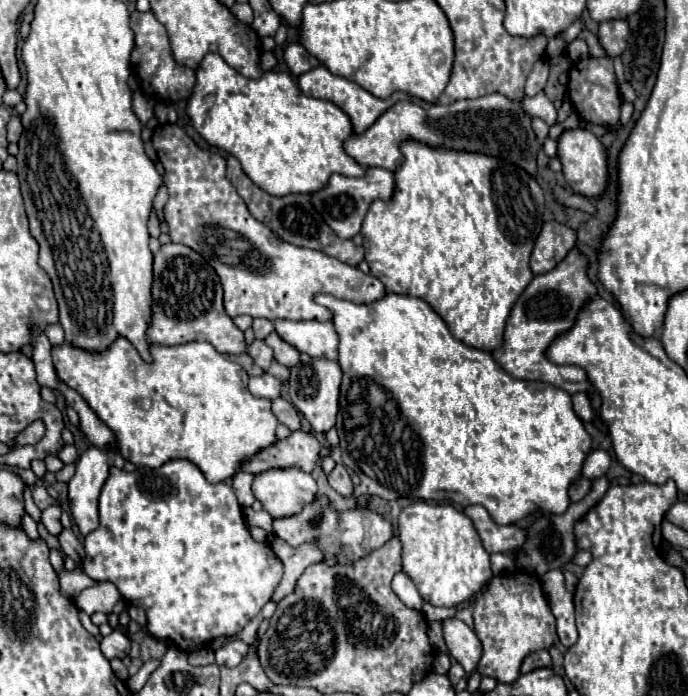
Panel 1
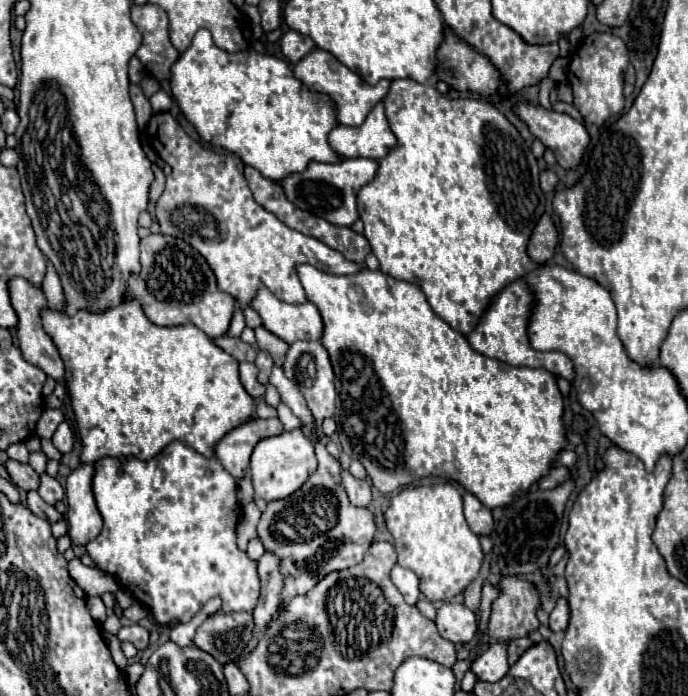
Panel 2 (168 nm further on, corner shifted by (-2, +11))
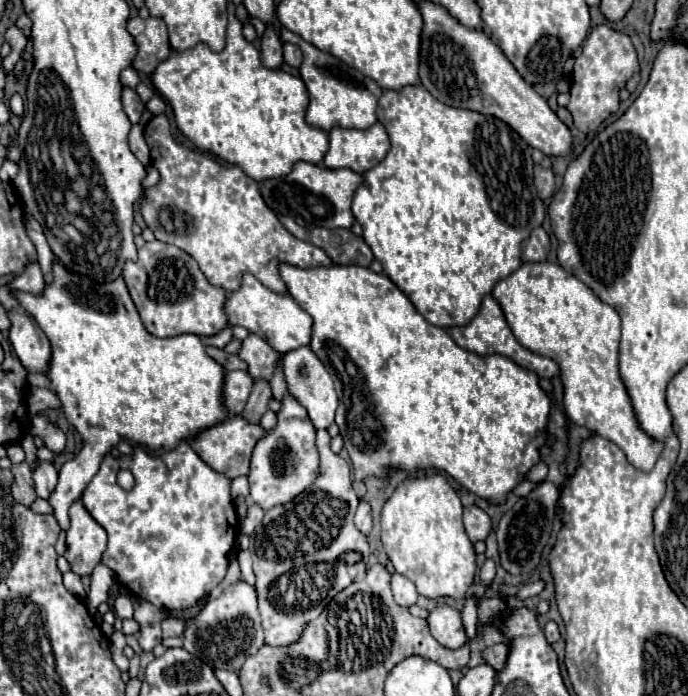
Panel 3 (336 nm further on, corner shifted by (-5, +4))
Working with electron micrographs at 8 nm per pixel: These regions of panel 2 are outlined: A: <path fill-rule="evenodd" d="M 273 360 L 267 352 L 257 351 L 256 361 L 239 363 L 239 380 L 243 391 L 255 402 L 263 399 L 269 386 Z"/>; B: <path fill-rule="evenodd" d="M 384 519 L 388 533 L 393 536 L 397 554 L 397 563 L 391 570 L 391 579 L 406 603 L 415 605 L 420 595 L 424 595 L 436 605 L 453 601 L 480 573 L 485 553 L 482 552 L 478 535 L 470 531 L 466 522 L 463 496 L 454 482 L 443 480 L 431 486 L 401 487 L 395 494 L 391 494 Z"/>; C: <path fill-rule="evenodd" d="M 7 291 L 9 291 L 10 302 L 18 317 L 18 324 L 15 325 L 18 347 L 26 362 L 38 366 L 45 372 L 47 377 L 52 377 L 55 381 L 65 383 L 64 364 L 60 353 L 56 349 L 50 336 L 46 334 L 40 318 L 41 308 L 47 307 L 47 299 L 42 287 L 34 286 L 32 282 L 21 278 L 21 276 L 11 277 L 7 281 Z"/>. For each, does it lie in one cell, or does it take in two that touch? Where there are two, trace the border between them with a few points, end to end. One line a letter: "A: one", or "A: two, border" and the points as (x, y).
A: two, border (253, 362), (257, 369), (257, 380), (266, 386)
B: two, border (396, 563), (407, 567), (418, 578), (419, 592), (421, 594)
C: one

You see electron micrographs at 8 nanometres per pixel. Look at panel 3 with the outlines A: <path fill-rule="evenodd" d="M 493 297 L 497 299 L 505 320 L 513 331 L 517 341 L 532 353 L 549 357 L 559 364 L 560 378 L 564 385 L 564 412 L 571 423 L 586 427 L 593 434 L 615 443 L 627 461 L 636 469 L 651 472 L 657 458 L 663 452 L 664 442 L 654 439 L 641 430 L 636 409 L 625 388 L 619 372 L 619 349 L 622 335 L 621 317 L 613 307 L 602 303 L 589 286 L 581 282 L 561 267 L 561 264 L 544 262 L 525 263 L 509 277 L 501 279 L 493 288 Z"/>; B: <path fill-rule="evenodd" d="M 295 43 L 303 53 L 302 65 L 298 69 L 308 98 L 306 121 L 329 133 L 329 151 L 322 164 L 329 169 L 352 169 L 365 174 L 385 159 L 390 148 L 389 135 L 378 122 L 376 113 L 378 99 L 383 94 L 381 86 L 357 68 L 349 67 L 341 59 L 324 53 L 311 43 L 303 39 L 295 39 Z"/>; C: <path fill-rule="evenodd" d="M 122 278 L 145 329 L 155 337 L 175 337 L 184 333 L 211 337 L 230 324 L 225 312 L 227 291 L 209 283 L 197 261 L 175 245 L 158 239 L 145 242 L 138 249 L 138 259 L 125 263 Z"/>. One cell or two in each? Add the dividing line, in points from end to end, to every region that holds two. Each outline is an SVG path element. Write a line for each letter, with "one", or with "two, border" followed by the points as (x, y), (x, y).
A: one
B: two, border (377, 122), (362, 129), (335, 126), (328, 132)
C: one

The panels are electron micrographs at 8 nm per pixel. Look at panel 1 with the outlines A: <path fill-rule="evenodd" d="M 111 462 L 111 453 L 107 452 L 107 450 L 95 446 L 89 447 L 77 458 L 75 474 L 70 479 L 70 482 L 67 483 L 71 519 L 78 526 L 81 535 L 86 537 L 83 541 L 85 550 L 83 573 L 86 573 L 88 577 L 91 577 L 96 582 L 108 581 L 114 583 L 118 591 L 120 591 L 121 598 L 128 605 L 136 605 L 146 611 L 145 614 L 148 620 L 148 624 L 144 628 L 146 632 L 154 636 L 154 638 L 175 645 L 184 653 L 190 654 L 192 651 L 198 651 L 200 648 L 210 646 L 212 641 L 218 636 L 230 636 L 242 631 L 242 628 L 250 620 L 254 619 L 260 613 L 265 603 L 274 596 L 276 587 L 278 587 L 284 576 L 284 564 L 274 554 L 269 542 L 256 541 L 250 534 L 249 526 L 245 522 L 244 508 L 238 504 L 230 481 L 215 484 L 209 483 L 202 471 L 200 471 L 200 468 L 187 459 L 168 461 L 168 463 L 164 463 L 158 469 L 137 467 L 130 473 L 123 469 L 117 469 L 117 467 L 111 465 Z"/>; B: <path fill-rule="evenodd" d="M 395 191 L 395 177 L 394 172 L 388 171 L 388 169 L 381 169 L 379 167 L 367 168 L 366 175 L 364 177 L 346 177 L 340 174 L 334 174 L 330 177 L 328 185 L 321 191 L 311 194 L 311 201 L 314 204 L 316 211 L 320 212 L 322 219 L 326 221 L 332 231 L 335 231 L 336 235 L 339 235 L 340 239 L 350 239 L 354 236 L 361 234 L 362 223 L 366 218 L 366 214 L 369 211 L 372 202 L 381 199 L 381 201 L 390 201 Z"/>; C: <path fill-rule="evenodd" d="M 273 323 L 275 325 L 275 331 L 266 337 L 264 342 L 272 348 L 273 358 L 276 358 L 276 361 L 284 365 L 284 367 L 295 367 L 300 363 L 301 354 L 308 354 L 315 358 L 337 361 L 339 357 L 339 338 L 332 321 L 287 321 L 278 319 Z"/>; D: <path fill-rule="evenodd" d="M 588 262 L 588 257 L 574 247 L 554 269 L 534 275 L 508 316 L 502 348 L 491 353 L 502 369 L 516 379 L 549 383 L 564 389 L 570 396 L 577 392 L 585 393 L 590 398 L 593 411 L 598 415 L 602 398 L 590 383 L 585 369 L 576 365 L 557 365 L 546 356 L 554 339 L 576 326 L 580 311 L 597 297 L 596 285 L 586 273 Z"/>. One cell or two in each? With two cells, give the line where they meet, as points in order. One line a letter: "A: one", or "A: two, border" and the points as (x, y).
A: two, border (111, 465), (98, 496), (98, 524), (84, 535)
B: one
C: two, border (275, 329), (288, 342), (301, 353)
D: one

